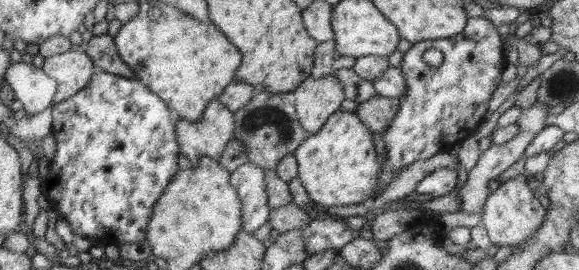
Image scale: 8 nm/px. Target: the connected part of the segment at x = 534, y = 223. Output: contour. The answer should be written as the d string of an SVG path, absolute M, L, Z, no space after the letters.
M524 173L518 174L506 180L501 187L488 196L483 206L481 223L486 227L492 244L499 247L512 247L515 250L526 246L545 221L547 210L537 200L527 180Z

